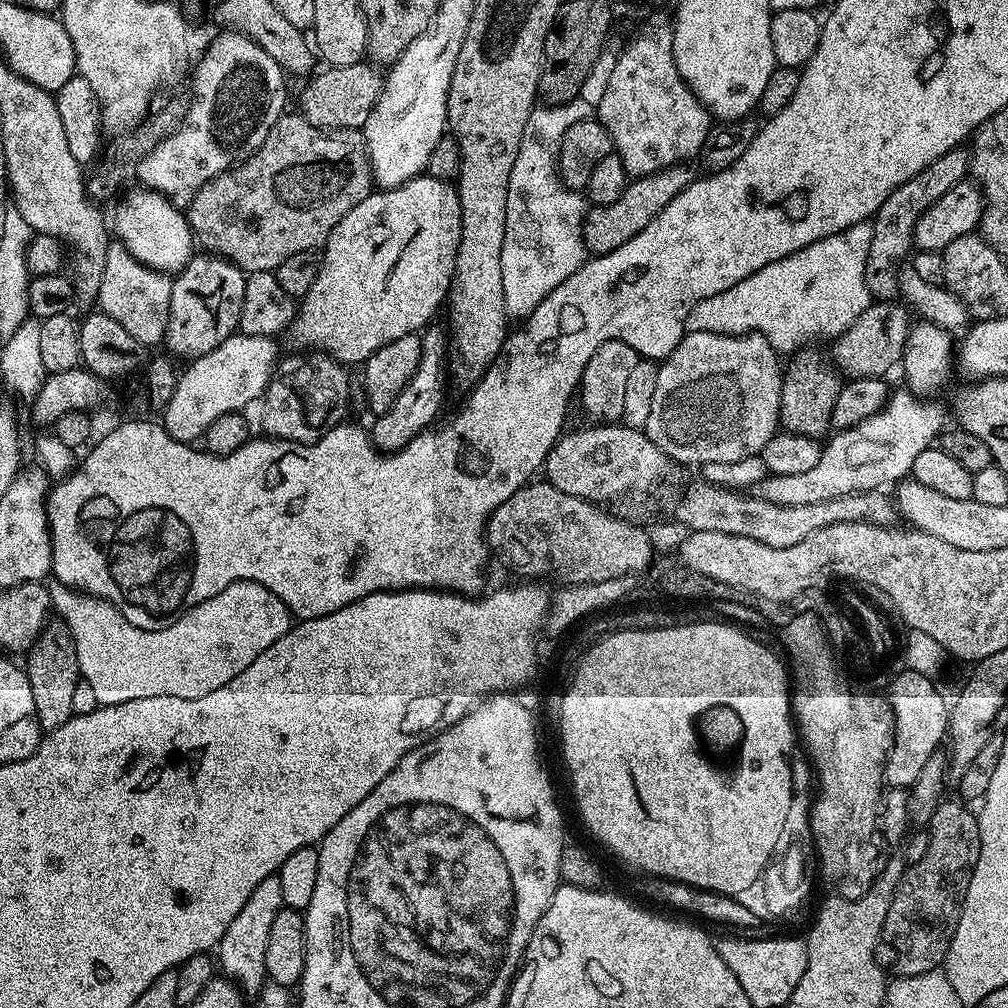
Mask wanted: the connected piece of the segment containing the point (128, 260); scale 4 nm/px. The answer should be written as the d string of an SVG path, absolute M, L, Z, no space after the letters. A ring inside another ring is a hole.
M119 242L109 243L106 250L106 270L102 270L102 286L98 297L99 311L106 313L114 322L126 329L126 334L145 346L159 345L166 332L166 322L170 318L170 294L172 293L173 277L167 272L159 272L134 258L126 245Z

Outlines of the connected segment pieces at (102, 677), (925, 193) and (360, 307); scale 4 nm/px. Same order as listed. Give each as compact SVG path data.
M239 580L226 586L218 597L220 640L212 640L210 629L196 628L188 636L188 652L172 652L172 640L167 631L147 632L126 622L123 614L108 600L63 586L53 587L51 593L53 609L68 625L74 638L81 677L90 682L100 706L151 696L202 698L242 674L258 654L278 642L294 623L292 613L278 594L266 590L266 586L258 582Z
M961 146L942 154L926 170L914 174L910 182L902 182L898 190L894 190L882 202L871 221L872 238L870 240L870 254L866 258L866 286L870 290L873 301L895 301L900 296L900 268L909 259L914 248L914 232L918 220L930 206L936 204L946 190L953 188L958 182L966 179L970 172L970 152L967 147Z
M421 174L397 188L369 192L366 198L362 198L362 202L358 202L358 206L354 206L354 210L350 210L350 214L346 214L342 218L342 222L338 222L338 226L334 226L334 230L328 235L327 242L322 246L318 278L314 278L314 286L310 286L310 290L299 301L296 319L290 329L291 335L296 335L297 342L305 344L305 349L333 356L335 360L340 361L345 366L353 366L352 364L360 366L378 350L382 350L382 346L386 346L386 342L394 342L403 336L411 336L427 329L435 321L432 319L435 318L436 311L439 308L441 311L445 307L448 292L452 289L454 262L461 234L462 214L460 213L460 199L456 193L455 183Z

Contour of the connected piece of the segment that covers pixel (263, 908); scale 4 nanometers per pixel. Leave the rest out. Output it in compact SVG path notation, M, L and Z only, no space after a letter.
M279 875L267 876L265 880L258 882L258 886L254 886L254 894L250 894L250 898L246 898L246 906L242 906L242 910L238 910L234 922L230 922L226 934L222 934L218 945L218 953L220 952L220 960L218 956L219 967L222 969L223 975L245 994L259 993L266 983L268 974L266 970L266 946L270 943L270 926L274 923L274 918L278 918L278 910L283 908L284 899L282 898L280 877Z

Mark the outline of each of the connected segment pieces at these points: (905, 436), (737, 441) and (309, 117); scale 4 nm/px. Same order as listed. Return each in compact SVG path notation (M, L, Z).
M911 390L903 391L893 391L878 414L858 426L837 431L836 437L833 435L821 449L818 466L803 474L769 474L759 483L758 495L778 506L811 506L813 502L830 502L855 492L875 492L883 489L883 484L892 486L903 481L911 473L918 454L933 447L946 428L944 412L932 401L935 399L921 398Z
M689 331L678 342L678 346L671 354L665 356L660 368L656 372L656 381L652 384L652 401L648 404L648 417L642 423L642 431L648 435L650 442L658 446L667 454L669 461L680 464L695 464L701 466L704 463L728 463L741 462L742 459L751 456L759 456L760 451L777 434L780 428L780 403L782 402L782 386L784 377L782 375L782 360L778 353L770 346L765 336L759 336L756 332L746 332L743 336L729 336L727 331L720 332L692 332Z
M361 62L354 66L328 66L323 70L325 72L317 71L307 81L309 84L300 96L299 111L304 120L325 130L363 129L366 118L370 118L370 110L374 110L380 92L384 89L381 69L375 63Z

